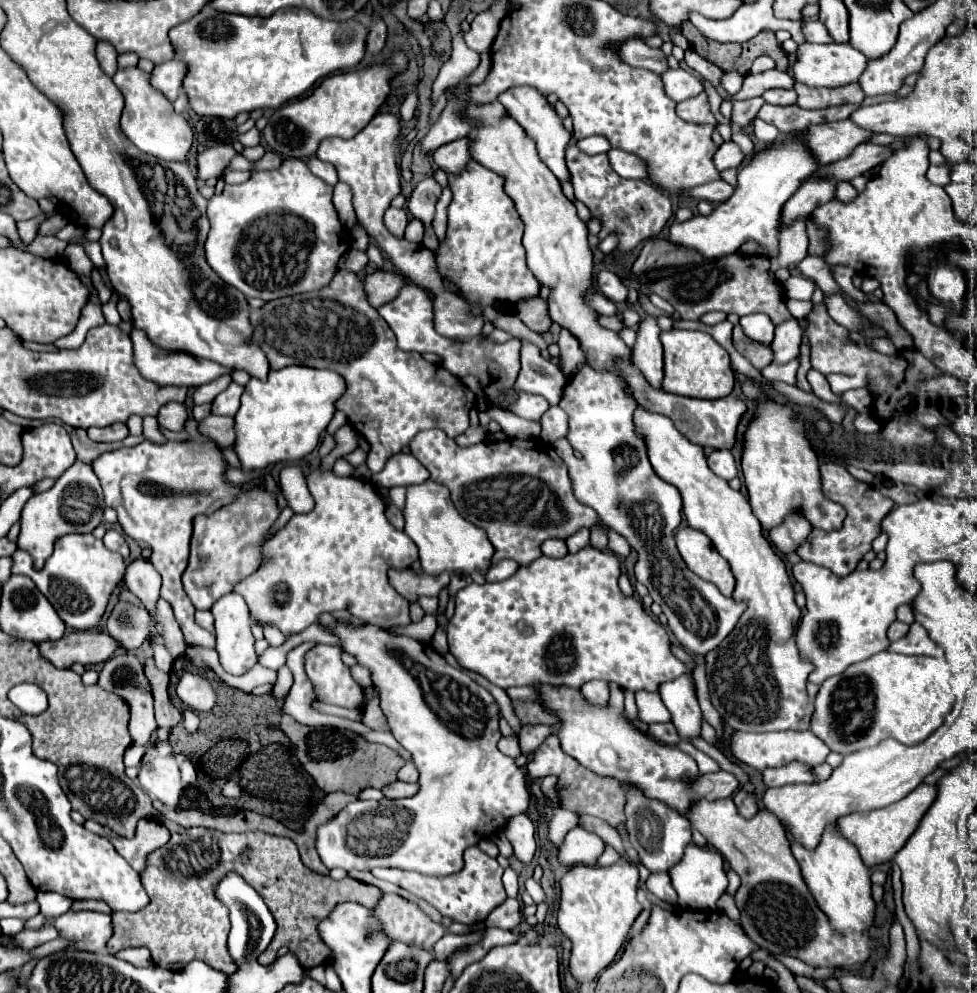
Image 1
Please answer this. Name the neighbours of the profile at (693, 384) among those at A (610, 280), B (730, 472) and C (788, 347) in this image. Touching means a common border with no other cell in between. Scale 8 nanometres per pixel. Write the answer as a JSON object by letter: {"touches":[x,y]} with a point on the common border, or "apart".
{"A":"apart","B":"apart","C":"apart"}

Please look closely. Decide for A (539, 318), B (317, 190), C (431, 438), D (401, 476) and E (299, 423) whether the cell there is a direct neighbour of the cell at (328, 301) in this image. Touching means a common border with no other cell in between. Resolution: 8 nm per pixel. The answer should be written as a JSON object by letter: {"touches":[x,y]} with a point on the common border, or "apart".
{"A":"apart","B":{"touches":[303,292]},"C":{"touches":[431,428]},"D":{"touches":[388,457]},"E":{"touches":[318,368]}}

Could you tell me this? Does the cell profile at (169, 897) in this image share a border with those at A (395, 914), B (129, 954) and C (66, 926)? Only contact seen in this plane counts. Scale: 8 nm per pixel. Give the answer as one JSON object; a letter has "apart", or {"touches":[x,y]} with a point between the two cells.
{"A":{"touches":[377,900]},"B":{"touches":[138,946]},"C":{"touches":[112,932]}}

